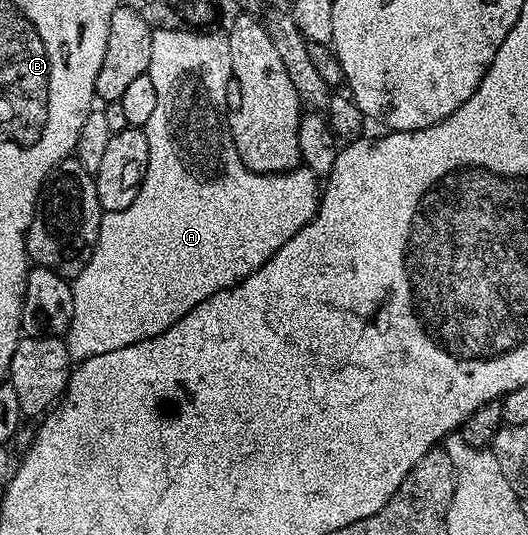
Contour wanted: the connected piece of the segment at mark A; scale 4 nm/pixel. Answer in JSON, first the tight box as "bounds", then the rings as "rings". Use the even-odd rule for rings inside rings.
{"bounds":[66,29,320,360],"rings":[[[156,29],[152,32],[152,44],[150,45],[150,65],[148,76],[154,81],[154,89],[158,93],[158,102],[154,108],[154,114],[150,121],[146,121],[143,130],[146,133],[146,145],[150,145],[150,157],[146,165],[146,177],[144,186],[138,189],[138,197],[126,205],[126,209],[117,211],[106,211],[101,214],[100,228],[98,229],[98,241],[92,250],[90,261],[71,280],[72,292],[74,293],[74,317],[68,327],[66,342],[68,354],[73,360],[89,359],[98,353],[110,353],[112,349],[126,349],[126,345],[134,345],[138,341],[146,341],[174,325],[190,309],[194,309],[206,297],[214,293],[226,290],[246,277],[254,273],[262,265],[308,224],[316,216],[316,208],[320,205],[319,196],[313,195],[312,186],[318,183],[318,176],[309,167],[293,167],[291,171],[281,171],[274,175],[263,175],[244,164],[238,157],[236,142],[232,140],[232,132],[228,130],[228,113],[230,110],[230,84],[232,78],[232,53],[228,50],[228,41],[223,34],[204,35],[200,29],[181,29],[171,31],[170,29]]]}

